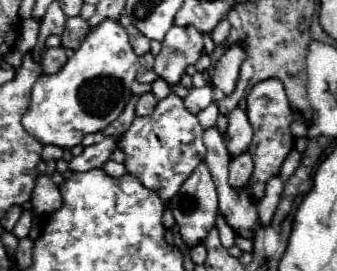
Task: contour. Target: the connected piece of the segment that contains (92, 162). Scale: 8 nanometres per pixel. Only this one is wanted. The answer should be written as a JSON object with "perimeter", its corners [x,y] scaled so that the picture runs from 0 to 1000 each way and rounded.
{"perimeter":[[[309,506],[297,528],[255,542],[231,579],[202,601],[208,631],[267,631],[303,616],[320,594],[326,565],[344,550],[344,513],[350,506]]]}

